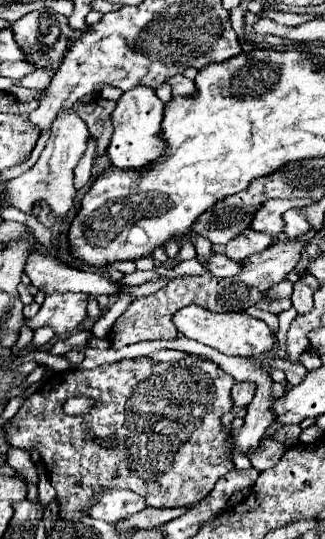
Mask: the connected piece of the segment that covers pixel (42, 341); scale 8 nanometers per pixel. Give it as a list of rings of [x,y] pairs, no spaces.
[[[45,326],[39,328],[34,332],[32,343],[37,350],[45,350],[49,345],[51,338],[55,336],[55,333],[51,330],[50,327]]]

